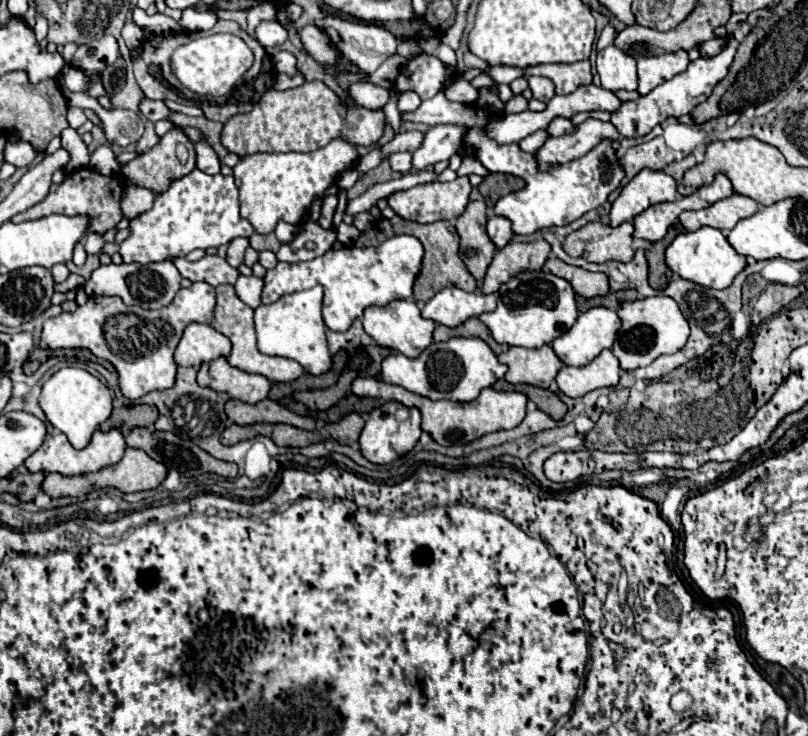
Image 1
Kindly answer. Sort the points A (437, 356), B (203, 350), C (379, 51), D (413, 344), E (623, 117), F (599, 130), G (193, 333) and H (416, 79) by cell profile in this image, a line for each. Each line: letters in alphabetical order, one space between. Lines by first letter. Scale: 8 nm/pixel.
A
B G
C
D
E
F
H

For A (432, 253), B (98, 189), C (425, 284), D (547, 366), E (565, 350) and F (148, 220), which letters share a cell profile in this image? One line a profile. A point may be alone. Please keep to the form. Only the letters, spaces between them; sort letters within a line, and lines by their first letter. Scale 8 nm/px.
A C
B
D
E
F

